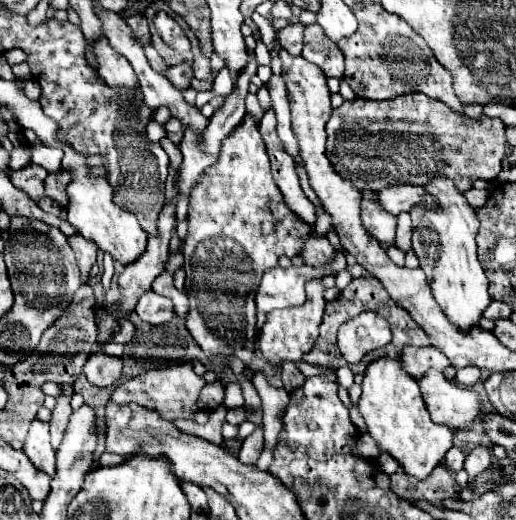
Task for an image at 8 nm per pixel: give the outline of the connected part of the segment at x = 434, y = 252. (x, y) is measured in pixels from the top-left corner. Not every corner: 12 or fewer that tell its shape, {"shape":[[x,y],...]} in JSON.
{"shape":[[450,178],[442,210],[414,210],[414,254],[462,332],[492,302],[476,256],[480,220]]}

